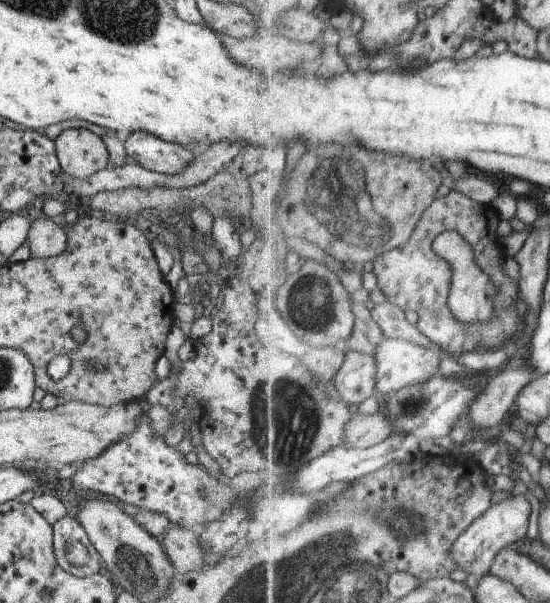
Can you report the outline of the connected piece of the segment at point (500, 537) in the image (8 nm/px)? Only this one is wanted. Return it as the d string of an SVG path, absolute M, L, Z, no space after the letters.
M519 490L515 491L514 495L501 500L499 504L492 504L487 512L484 512L469 526L461 538L457 538L456 544L453 545L453 560L465 573L474 574L478 578L491 572L497 554L503 548L508 548L527 536L529 516L533 510L529 500Z

